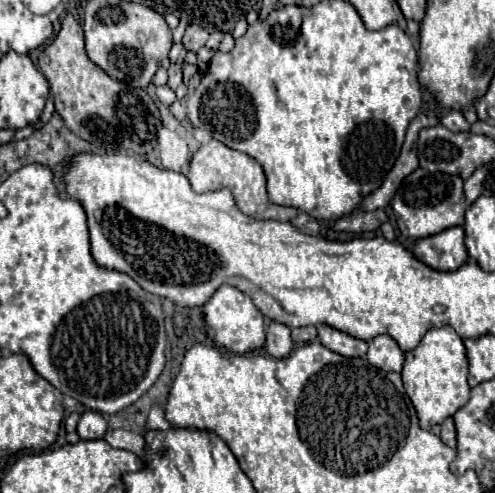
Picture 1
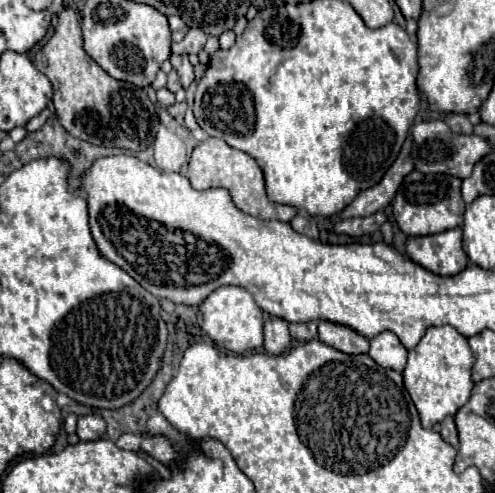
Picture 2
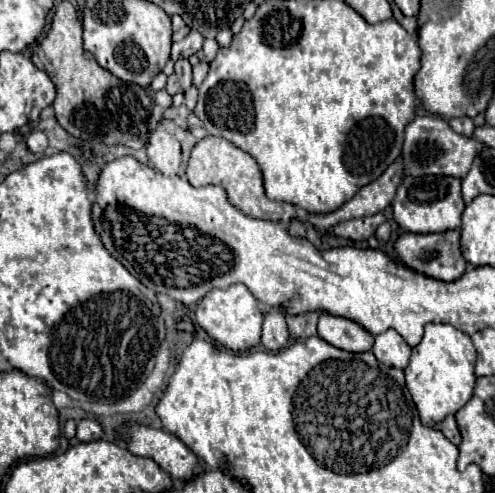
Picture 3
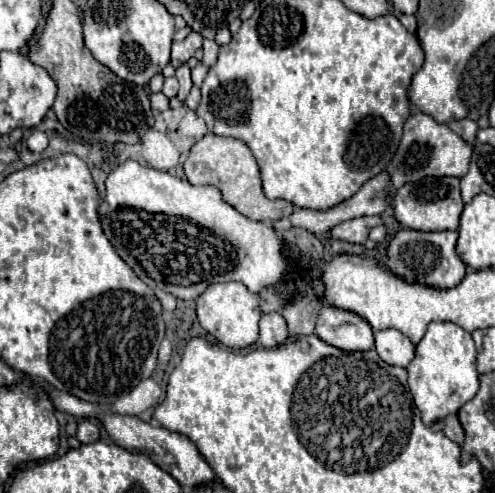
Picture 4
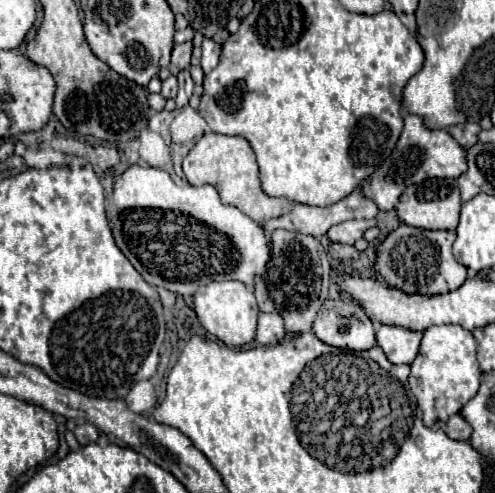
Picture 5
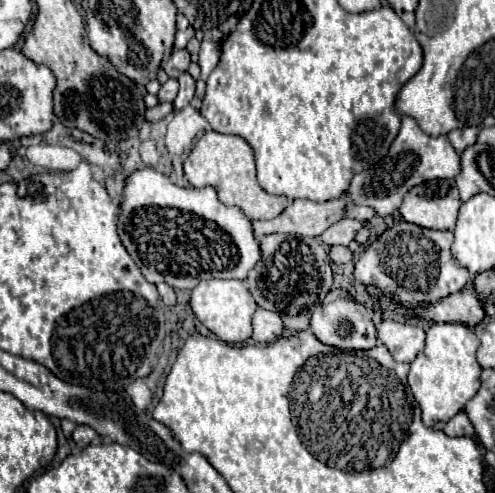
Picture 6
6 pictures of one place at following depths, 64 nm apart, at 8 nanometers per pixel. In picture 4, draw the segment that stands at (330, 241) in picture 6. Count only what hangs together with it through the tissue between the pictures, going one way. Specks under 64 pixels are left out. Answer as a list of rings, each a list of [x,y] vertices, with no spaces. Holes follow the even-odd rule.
[[[364,216],[364,218],[354,218],[348,222],[342,222],[330,230],[330,236],[336,240],[346,240],[352,244],[362,244],[368,238],[370,228],[382,224],[380,216]]]

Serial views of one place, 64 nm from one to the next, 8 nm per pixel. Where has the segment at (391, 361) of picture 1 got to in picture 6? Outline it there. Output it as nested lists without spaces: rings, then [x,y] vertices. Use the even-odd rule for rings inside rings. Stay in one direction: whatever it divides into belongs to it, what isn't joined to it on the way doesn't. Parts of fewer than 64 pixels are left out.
[[[382,320],[378,326],[378,338],[396,362],[412,362],[424,350],[426,332],[422,326]]]

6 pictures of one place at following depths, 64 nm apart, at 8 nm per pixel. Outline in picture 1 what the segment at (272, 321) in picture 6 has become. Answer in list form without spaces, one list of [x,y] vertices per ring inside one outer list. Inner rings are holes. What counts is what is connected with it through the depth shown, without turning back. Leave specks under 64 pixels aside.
[[[270,322],[266,328],[266,344],[264,350],[270,356],[288,356],[288,352],[292,350],[292,336],[290,336],[290,328],[280,324],[280,322]]]

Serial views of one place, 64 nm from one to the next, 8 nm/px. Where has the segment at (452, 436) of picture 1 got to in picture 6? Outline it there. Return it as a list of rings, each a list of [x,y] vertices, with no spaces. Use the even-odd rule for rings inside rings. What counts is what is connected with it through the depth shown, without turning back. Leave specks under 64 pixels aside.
[[[458,412],[444,428],[448,436],[474,436],[474,426],[464,412]]]

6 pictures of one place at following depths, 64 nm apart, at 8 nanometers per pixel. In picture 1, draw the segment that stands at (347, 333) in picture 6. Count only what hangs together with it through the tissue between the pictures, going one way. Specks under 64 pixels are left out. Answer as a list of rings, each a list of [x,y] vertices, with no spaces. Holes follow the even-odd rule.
[[[320,324],[318,326],[318,340],[330,348],[332,352],[340,352],[342,356],[348,356],[348,358],[354,358],[354,356],[360,356],[364,358],[366,352],[368,352],[368,344],[366,340],[360,340],[360,338],[354,338],[346,332],[340,332],[332,326],[326,326],[326,324]]]

